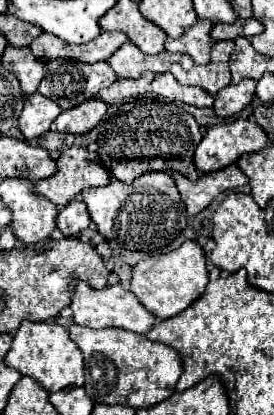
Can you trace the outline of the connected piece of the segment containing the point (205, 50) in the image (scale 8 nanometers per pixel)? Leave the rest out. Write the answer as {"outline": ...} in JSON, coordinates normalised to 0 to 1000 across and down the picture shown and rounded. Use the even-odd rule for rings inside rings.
{"outline":[[[726,46],[697,70],[682,70],[653,94],[609,89],[602,99],[602,123],[617,128],[682,128],[704,137],[719,157],[763,152],[763,123],[777,113],[770,94],[770,65],[777,55],[763,46]]]}

